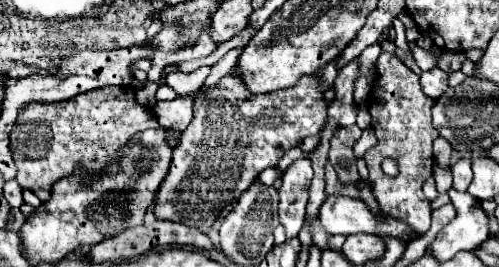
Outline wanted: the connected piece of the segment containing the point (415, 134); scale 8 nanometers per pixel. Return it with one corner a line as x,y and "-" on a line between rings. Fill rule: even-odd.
382,53
378,57
376,73
378,77
374,79
368,97
370,105
368,113
372,117
370,127
376,131
378,143
372,149
368,149
364,155
364,161
370,171
372,195
384,213
392,215
398,221
404,221
418,235
424,235
430,227
432,209
430,201
422,193
422,183
426,177
432,175
432,165
434,165
432,141
438,137
438,131
432,127
432,115
430,115
434,99
428,99
422,93
418,75
412,73
394,53
-
386,157
396,159
400,167
398,177
388,177
380,169

